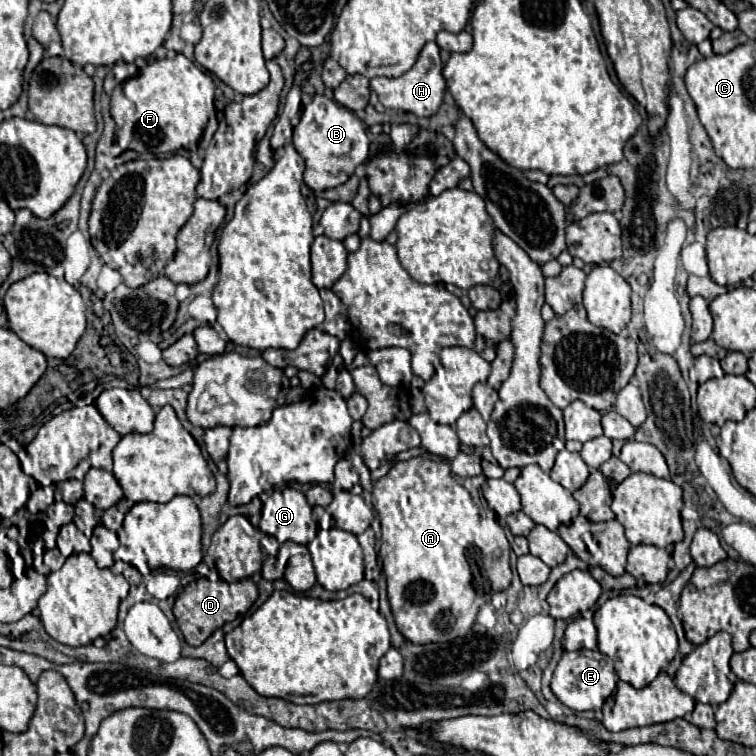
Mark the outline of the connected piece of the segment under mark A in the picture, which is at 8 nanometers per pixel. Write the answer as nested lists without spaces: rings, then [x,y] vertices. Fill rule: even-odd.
[[[413,457],[409,461],[399,461],[385,477],[377,479],[373,483],[373,499],[371,499],[371,503],[373,503],[373,509],[377,511],[381,523],[381,548],[378,555],[381,557],[382,570],[385,573],[387,591],[389,591],[389,601],[391,601],[393,617],[395,617],[395,623],[397,623],[399,631],[411,643],[417,643],[417,645],[437,643],[437,641],[443,643],[443,641],[451,641],[455,637],[463,637],[471,629],[471,625],[475,623],[475,615],[477,615],[479,607],[491,599],[491,593],[495,589],[507,589],[509,583],[511,583],[511,567],[509,567],[511,547],[509,547],[509,541],[505,537],[503,527],[497,521],[497,515],[491,509],[477,509],[477,505],[473,503],[469,491],[461,485],[461,481],[457,477],[451,477],[449,463],[433,461],[433,459],[427,459],[427,457]],[[497,549],[499,549],[501,557],[493,557],[493,553]]]

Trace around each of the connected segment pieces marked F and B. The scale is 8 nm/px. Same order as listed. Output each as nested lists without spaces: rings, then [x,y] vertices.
[[[179,53],[179,55],[177,55],[177,57],[173,57],[173,59],[155,59],[155,61],[153,61],[153,63],[149,63],[145,69],[141,69],[135,77],[131,77],[131,79],[123,81],[121,85],[117,85],[117,87],[113,89],[113,93],[111,93],[111,115],[113,115],[115,123],[117,123],[117,143],[119,143],[119,147],[121,147],[123,151],[133,149],[133,151],[137,151],[137,153],[151,153],[151,155],[171,153],[171,151],[177,151],[177,149],[181,148],[187,149],[190,152],[202,151],[204,148],[200,148],[199,145],[201,137],[208,124],[209,118],[213,115],[216,116],[214,97],[215,83],[213,83],[213,79],[211,79],[209,74],[200,68],[194,61],[187,59],[185,55],[181,55],[181,53]]]
[[[315,95],[303,109],[299,125],[293,129],[293,147],[305,159],[303,181],[313,191],[325,191],[343,185],[357,165],[369,159],[369,135],[365,123],[349,109],[325,95]]]

